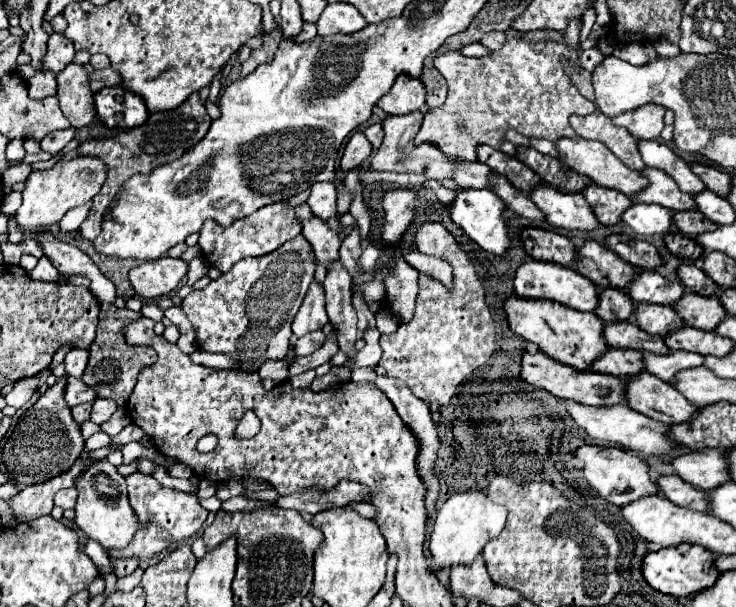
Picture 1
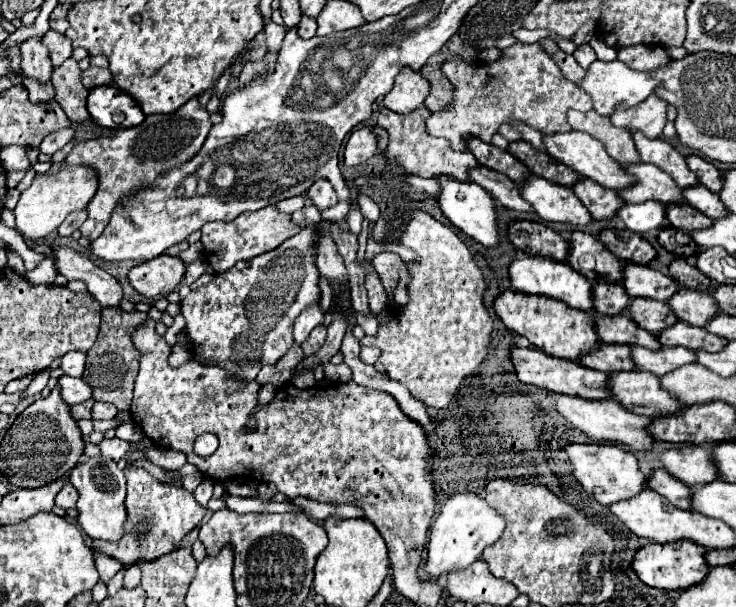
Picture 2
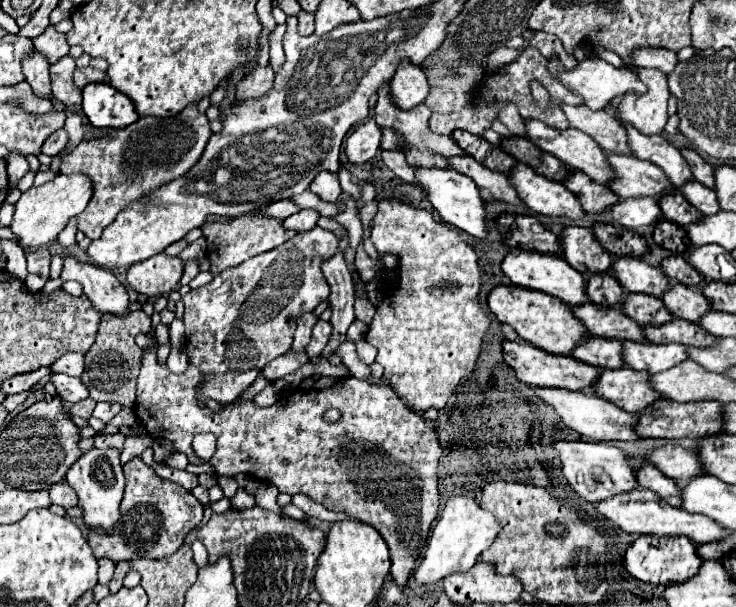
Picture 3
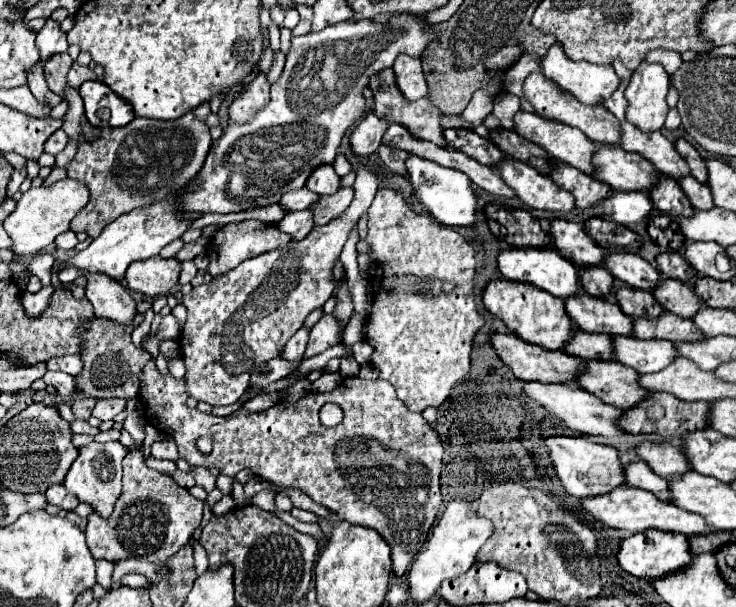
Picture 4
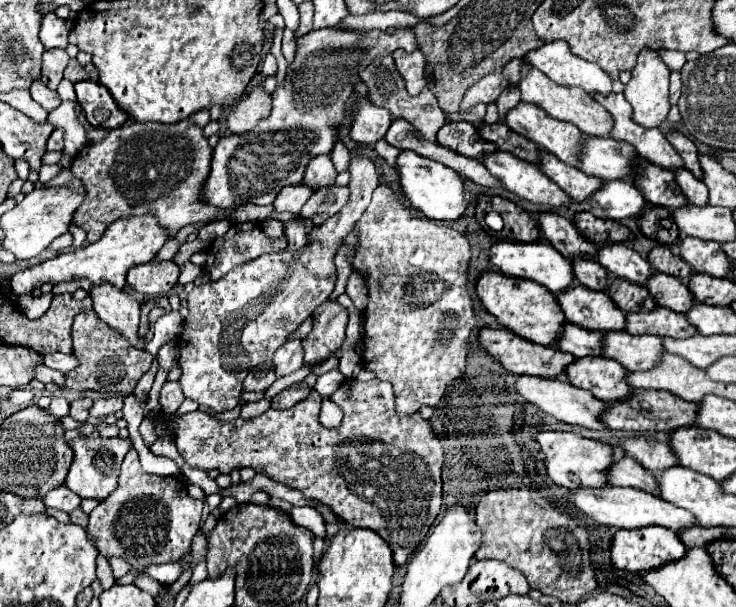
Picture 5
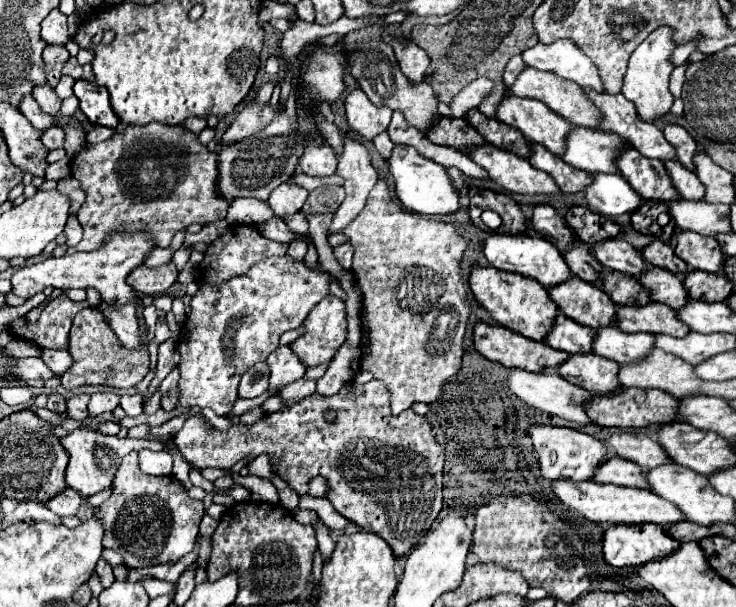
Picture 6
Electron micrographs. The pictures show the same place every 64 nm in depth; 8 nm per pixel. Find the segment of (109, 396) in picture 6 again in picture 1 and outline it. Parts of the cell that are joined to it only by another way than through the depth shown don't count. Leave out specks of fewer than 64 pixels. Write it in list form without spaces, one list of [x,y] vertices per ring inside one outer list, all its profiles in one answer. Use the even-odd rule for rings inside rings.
[[[96,398],[92,404],[92,422],[94,424],[102,424],[106,422],[112,414],[116,412],[116,404],[112,404],[112,400],[104,400],[104,398]]]

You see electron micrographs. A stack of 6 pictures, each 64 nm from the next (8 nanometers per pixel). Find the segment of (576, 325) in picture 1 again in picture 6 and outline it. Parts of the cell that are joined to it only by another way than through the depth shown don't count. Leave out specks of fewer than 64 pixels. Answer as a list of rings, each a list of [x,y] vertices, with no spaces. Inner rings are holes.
[[[476,264],[470,272],[470,288],[478,304],[484,306],[500,326],[510,328],[532,340],[544,340],[554,318],[560,312],[542,284],[536,284],[536,280],[528,280],[526,276],[514,272],[500,272],[492,266]]]

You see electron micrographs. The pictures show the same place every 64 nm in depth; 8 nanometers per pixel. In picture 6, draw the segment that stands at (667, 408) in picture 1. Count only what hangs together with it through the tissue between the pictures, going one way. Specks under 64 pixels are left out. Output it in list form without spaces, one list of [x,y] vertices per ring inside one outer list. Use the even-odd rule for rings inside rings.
[[[570,354],[570,358],[560,364],[558,374],[592,394],[610,394],[620,388],[618,364],[596,354]]]

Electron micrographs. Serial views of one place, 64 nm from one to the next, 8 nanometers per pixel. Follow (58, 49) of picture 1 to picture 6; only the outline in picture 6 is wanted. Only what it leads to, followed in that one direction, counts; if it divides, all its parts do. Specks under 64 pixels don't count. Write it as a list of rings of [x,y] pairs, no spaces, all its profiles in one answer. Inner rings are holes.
[[[54,8],[44,20],[42,20],[42,38],[48,44],[66,44],[68,42],[68,28],[66,28],[66,14],[62,14],[58,8]]]

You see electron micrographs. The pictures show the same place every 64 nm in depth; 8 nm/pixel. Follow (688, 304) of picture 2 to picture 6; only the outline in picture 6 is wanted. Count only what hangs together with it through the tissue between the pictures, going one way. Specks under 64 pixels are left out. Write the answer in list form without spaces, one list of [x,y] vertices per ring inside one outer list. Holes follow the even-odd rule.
[[[654,266],[648,268],[644,272],[644,276],[640,276],[638,282],[648,290],[650,300],[662,302],[674,310],[682,308],[688,300],[688,294],[682,286],[682,280],[664,268],[654,268]]]

